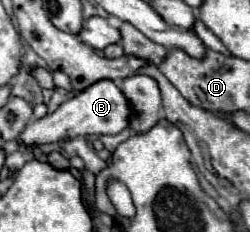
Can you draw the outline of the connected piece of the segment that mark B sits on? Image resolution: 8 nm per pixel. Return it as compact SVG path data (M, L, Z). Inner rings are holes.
M98 81L88 89L76 93L72 99L62 103L54 113L38 119L36 123L26 127L19 135L20 145L40 145L40 143L54 143L70 137L86 137L86 135L116 135L130 125L130 117L134 115L130 101L126 95L112 83L112 81Z

